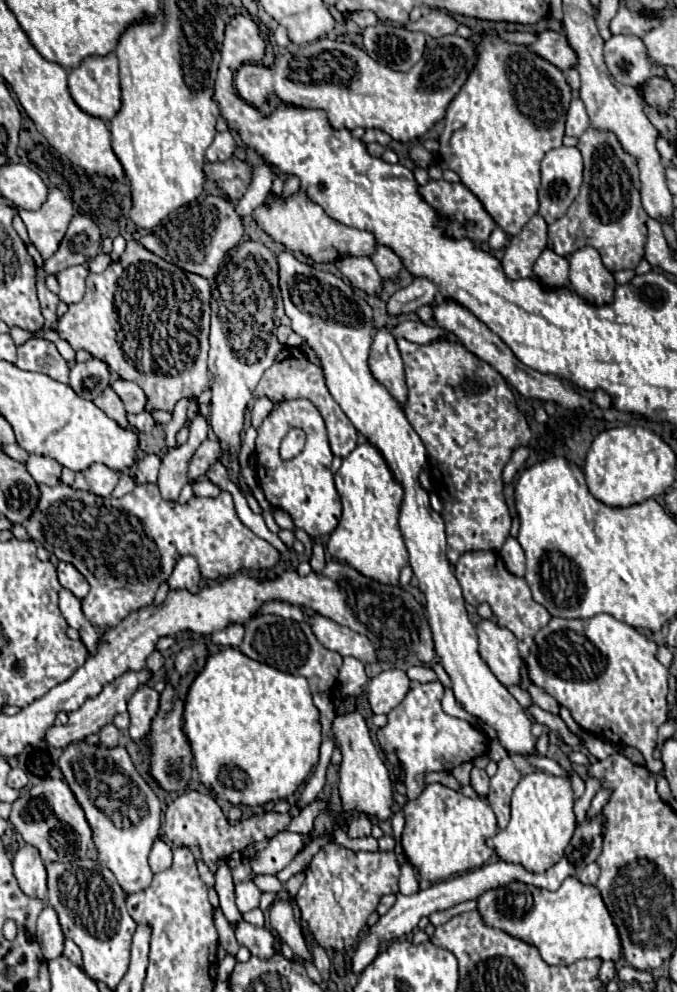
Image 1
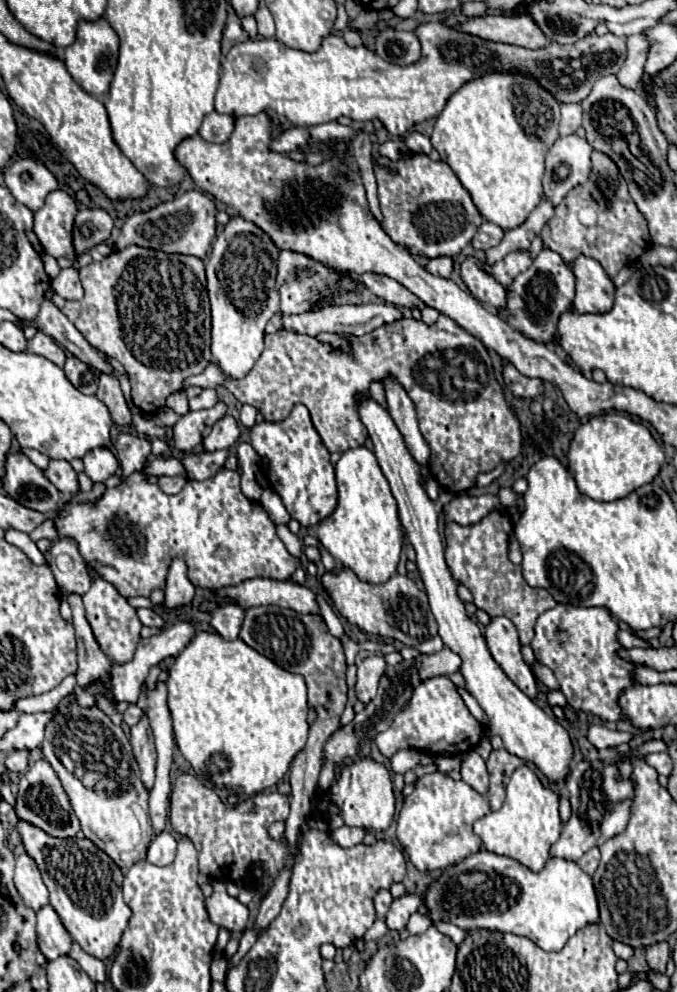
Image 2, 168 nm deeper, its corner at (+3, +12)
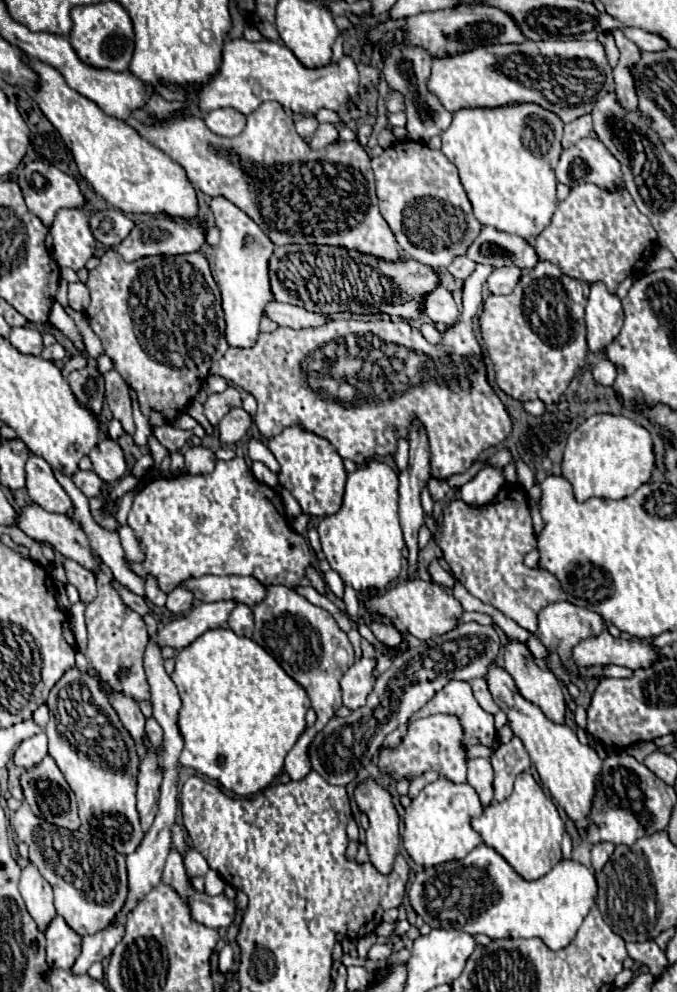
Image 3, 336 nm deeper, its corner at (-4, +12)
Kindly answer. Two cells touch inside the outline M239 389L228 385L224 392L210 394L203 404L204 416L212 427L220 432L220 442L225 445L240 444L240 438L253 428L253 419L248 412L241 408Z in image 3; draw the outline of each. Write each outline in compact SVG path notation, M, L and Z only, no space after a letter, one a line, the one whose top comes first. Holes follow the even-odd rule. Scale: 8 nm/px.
M228 385L224 392L210 394L206 403L203 404L203 412L207 422L213 428L219 426L219 422L230 410L242 406L243 399L241 399L240 395L239 389L232 385Z
M236 407L222 418L217 428L222 444L240 444L239 440L248 432L248 428L253 428L253 419L244 408Z

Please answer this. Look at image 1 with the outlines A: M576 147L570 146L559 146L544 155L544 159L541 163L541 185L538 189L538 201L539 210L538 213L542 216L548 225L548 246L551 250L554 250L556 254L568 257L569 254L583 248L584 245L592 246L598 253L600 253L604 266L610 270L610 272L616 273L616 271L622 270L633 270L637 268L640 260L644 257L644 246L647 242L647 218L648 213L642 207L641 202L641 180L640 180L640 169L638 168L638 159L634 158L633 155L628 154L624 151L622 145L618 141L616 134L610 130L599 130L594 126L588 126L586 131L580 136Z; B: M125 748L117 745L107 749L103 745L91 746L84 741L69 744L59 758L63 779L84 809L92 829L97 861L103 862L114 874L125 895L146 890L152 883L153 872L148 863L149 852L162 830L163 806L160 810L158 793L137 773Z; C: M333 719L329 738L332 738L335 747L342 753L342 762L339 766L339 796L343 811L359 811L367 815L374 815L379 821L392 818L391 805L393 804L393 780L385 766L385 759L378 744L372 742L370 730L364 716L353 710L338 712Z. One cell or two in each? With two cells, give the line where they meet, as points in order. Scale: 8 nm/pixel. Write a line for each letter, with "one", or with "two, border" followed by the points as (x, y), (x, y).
A: two, border (577, 147), (582, 159), (582, 181), (577, 195), (566, 211), (548, 225)
B: one
C: one

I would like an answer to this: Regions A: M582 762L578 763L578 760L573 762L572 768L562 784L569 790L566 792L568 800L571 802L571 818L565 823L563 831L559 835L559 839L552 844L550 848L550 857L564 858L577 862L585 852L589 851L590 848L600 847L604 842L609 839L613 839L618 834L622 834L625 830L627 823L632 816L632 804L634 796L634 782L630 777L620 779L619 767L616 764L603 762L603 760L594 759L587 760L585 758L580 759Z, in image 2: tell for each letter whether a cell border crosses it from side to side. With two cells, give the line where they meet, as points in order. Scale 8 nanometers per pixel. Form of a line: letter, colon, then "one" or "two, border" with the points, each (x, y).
A: one

